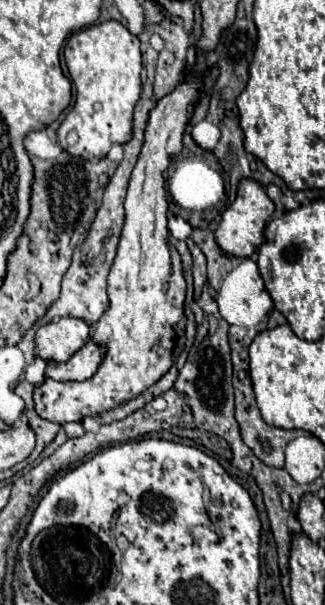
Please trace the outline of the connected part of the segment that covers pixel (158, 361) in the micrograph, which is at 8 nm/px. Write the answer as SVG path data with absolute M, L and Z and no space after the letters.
M203 78L195 82L183 80L169 96L161 98L149 114L145 144L127 188L125 226L107 278L109 308L95 324L91 336L93 344L105 348L105 358L89 380L55 382L45 378L45 382L35 388L35 412L49 422L59 426L81 422L87 416L99 416L137 398L169 372L185 346L183 302L187 286L181 270L181 256L169 242L163 172L181 152L181 136L187 128L187 106L201 98L201 82Z

